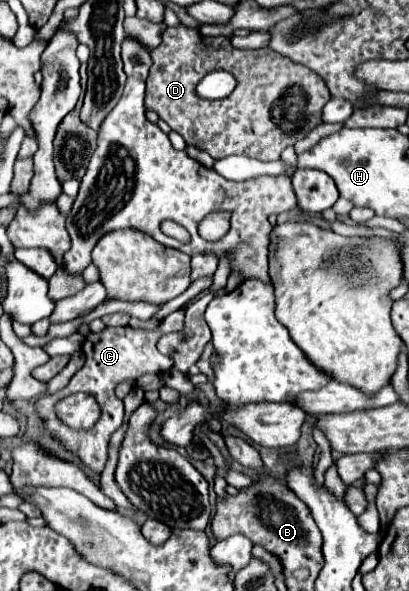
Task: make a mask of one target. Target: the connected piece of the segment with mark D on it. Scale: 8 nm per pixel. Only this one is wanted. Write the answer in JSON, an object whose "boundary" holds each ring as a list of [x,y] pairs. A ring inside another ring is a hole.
{"boundary":[[[178,24],[166,28],[162,34],[162,44],[152,52],[152,68],[146,80],[146,108],[154,110],[174,132],[178,132],[188,146],[208,152],[214,160],[226,158],[230,154],[246,154],[262,162],[280,160],[280,154],[286,146],[292,146],[296,140],[304,138],[312,128],[322,124],[322,106],[330,100],[326,82],[314,74],[308,66],[292,62],[290,58],[270,50],[240,50],[230,46],[230,38],[220,36],[200,36],[196,28]],[[228,70],[236,76],[238,86],[234,92],[222,100],[206,100],[196,94],[198,82],[214,72]]]}

